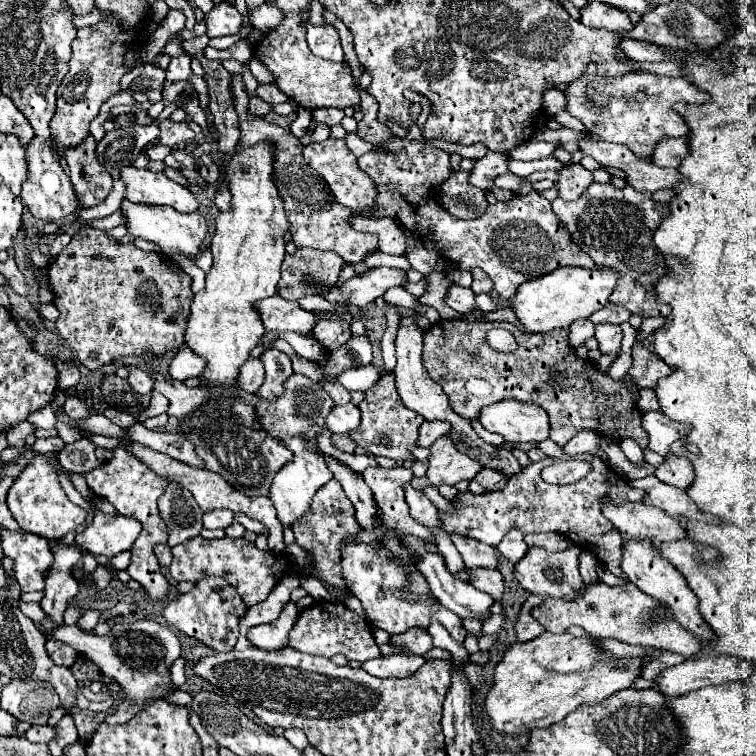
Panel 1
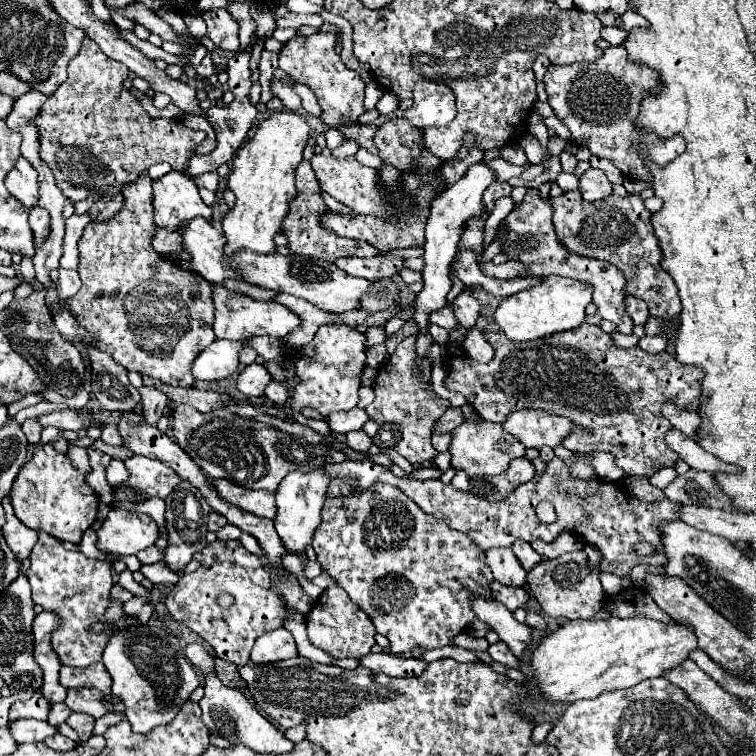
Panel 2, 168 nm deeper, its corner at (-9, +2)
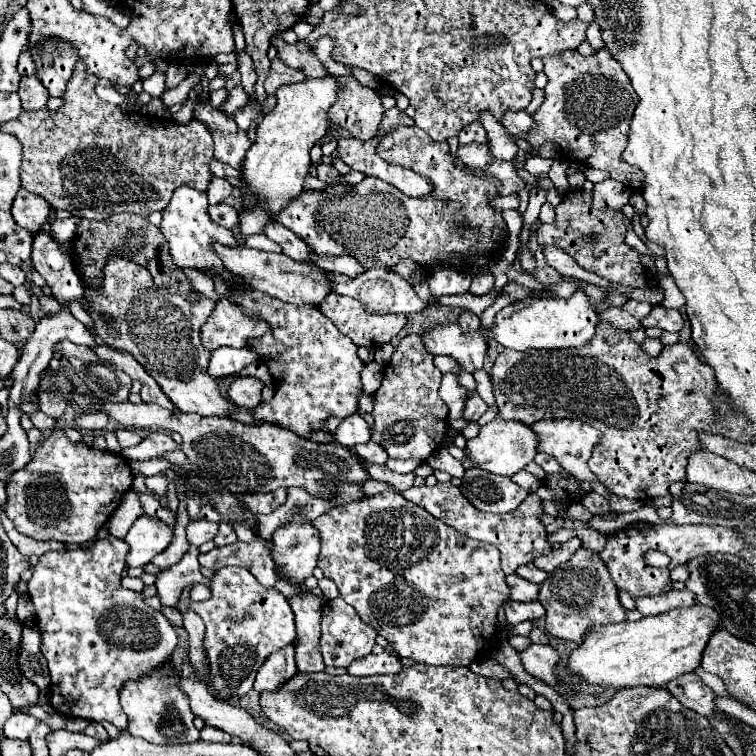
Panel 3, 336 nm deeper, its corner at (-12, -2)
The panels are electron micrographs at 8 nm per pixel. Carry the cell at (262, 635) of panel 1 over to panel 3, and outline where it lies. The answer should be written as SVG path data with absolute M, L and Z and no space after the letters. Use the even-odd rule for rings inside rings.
M288 644L278 652L272 652L266 662L260 666L254 688L262 690L276 690L276 686L284 684L292 674L296 674L296 660L294 660L294 646Z

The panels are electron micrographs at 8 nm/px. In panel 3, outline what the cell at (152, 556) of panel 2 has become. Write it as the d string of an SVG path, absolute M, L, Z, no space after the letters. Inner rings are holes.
M178 520L176 526L174 526L174 536L172 536L172 542L170 542L168 550L156 554L156 558L152 560L154 566L158 566L158 568L172 566L184 556L184 550L188 550L188 540L186 540L186 532L184 530L186 528L182 528L182 520Z

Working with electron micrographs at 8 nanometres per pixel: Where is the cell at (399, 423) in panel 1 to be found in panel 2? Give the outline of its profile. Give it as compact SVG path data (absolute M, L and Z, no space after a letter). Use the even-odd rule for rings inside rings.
M417 334L407 336L397 344L397 350L387 358L387 362L381 366L381 372L377 374L373 382L375 400L365 408L369 422L363 426L365 434L373 438L373 444L381 450L395 450L403 458L407 458L411 464L425 462L437 456L437 450L431 446L431 428L441 414L449 408L447 400L441 400L435 396L429 380L433 362L441 363L445 356L445 346L433 342L429 348L429 357L422 363L417 361L417 346L415 346Z

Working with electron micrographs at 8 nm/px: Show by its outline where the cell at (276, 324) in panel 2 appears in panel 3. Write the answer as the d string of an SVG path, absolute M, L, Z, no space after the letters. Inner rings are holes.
M220 298L208 322L202 326L202 342L208 350L220 346L246 348L248 340L264 336L272 326L262 318L250 318L242 308L230 298Z

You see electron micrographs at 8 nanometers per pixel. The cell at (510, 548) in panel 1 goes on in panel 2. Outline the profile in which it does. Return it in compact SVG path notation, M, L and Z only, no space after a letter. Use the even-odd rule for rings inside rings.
M517 540L511 548L513 548L517 560L521 562L521 566L523 566L527 572L529 572L533 566L537 566L537 564L541 562L541 556L539 556L539 554L531 548L531 544L527 544L527 542Z

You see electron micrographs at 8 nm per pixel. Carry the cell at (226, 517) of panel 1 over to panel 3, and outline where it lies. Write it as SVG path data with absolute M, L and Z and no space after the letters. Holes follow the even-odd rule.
M202 520L202 522L190 522L186 526L186 534L188 534L188 542L192 546L200 546L208 540L214 540L214 536L218 534L218 524L216 522L208 522L208 520Z

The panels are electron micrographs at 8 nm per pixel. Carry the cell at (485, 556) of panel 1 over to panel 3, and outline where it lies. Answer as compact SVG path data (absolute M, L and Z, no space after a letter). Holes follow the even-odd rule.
M508 574L506 576L506 584L510 586L510 596L516 602L532 602L538 598L538 590L540 586L534 582L528 582L524 578L520 578L518 574Z

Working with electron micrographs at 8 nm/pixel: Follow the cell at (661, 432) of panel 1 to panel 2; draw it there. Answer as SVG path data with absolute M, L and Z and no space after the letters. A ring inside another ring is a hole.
M677 428L669 430L665 440L667 440L667 446L671 450L675 450L681 456L681 460L687 462L689 468L693 468L693 470L705 470L705 472L711 472L711 474L717 474L717 472L729 472L729 474L735 472L737 474L737 472L741 472L741 468L737 468L735 464L721 462L711 452L703 450L693 438L685 436Z

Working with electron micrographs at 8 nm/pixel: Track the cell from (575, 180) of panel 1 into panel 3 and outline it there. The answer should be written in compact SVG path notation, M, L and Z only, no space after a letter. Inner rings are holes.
M608 178L604 182L598 182L594 184L594 190L592 190L592 208L598 208L598 210L620 210L626 202L628 202L628 196L630 196L630 190Z

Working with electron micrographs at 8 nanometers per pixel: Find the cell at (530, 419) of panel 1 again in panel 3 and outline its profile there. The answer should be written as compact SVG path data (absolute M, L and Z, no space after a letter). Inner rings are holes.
M538 420L538 422L534 422L530 428L532 428L532 430L536 432L536 436L538 436L538 452L546 452L546 454L554 456L554 458L562 464L562 468L564 468L566 472L570 472L570 474L572 474L574 478L578 478L578 480L588 480L588 482L592 482L592 488L594 488L598 494L602 494L602 496L608 498L610 490L604 488L604 484L600 484L600 482L596 480L596 476L588 470L588 458L590 458L590 454L592 454L594 444L600 440L600 432L598 432L596 428L592 428L592 426L588 426L588 424L580 422L580 420Z

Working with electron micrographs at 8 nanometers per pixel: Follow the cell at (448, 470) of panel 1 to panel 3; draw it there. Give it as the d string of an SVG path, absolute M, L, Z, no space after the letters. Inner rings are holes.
M494 418L492 422L484 424L480 430L482 432L476 438L468 440L468 444L466 444L466 454L478 468L482 468L486 472L492 472L492 474L514 476L528 462L534 460L534 456L536 456L536 436L530 430L530 426L526 426L522 422L516 422L516 420Z

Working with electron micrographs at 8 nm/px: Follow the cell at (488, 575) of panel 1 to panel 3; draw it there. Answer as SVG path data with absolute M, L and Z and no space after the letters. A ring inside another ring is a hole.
M510 600L506 606L506 618L508 618L508 624L518 624L518 622L524 622L524 620L536 620L540 616L544 616L544 606L534 600L534 602L514 602Z

